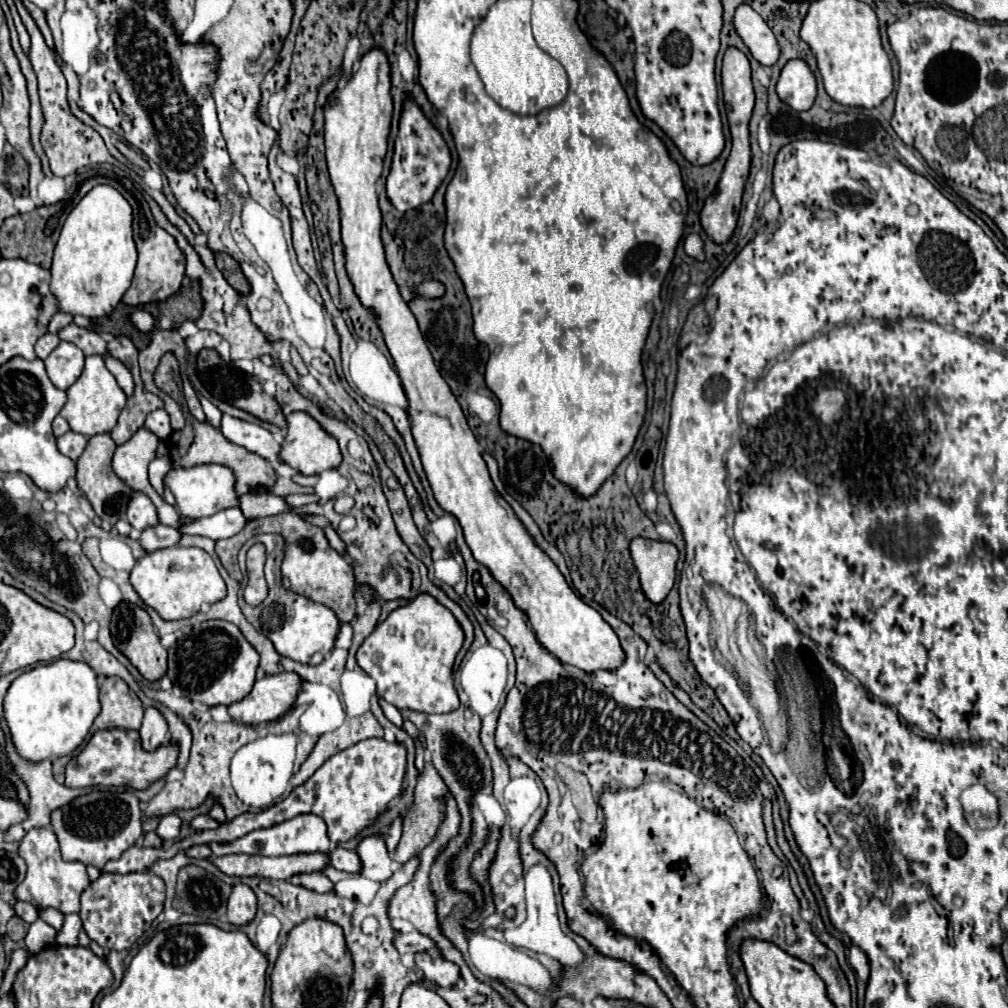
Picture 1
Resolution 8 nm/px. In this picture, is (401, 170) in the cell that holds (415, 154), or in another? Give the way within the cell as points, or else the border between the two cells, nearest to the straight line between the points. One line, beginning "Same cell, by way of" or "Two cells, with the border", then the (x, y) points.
Same cell, by way of (402, 177), (399, 172)

